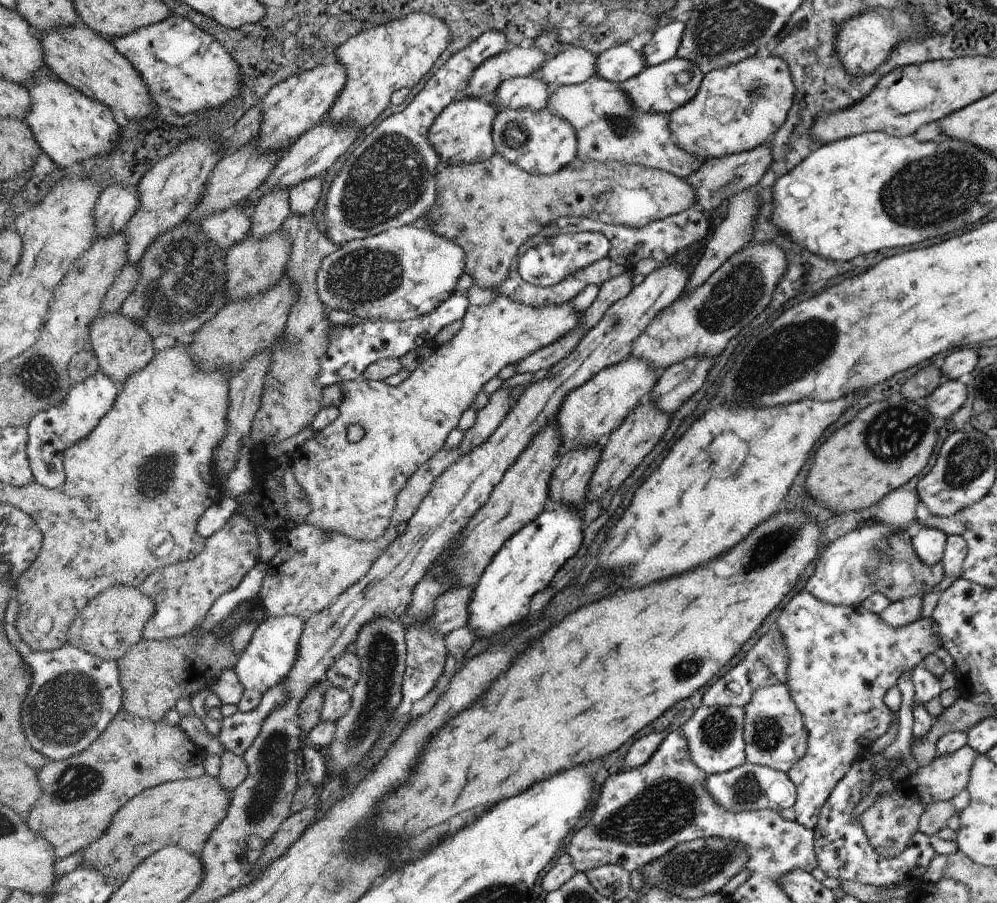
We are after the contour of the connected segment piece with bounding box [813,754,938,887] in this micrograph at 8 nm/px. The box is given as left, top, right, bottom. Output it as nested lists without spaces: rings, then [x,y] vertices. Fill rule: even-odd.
[[[864,757],[861,761],[853,761],[853,768],[838,782],[836,789],[825,802],[821,810],[820,819],[813,830],[817,862],[824,874],[839,880],[852,880],[860,884],[874,884],[874,886],[888,887],[895,884],[918,882],[924,878],[924,873],[932,859],[938,854],[930,843],[930,837],[922,834],[919,830],[912,837],[908,848],[894,858],[880,856],[870,846],[869,838],[860,824],[859,818],[852,818],[852,810],[861,799],[870,792],[873,778],[873,764],[876,757]]]

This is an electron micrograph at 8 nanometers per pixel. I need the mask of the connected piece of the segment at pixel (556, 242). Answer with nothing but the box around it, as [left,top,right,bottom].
[517,233,610,287]

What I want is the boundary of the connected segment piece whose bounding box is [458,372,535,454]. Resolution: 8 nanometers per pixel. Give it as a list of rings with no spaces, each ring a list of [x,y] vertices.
[[[516,373],[505,380],[500,389],[491,394],[488,404],[477,412],[476,423],[465,432],[458,448],[468,454],[476,445],[483,443],[504,420],[513,402],[511,389],[524,389],[535,377],[535,373]]]

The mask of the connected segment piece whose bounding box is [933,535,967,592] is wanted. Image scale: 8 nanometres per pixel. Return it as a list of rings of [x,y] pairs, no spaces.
[[[948,535],[944,556],[941,560],[945,576],[942,582],[933,588],[933,592],[946,590],[955,580],[962,577],[966,555],[967,542],[962,538],[962,535]]]

